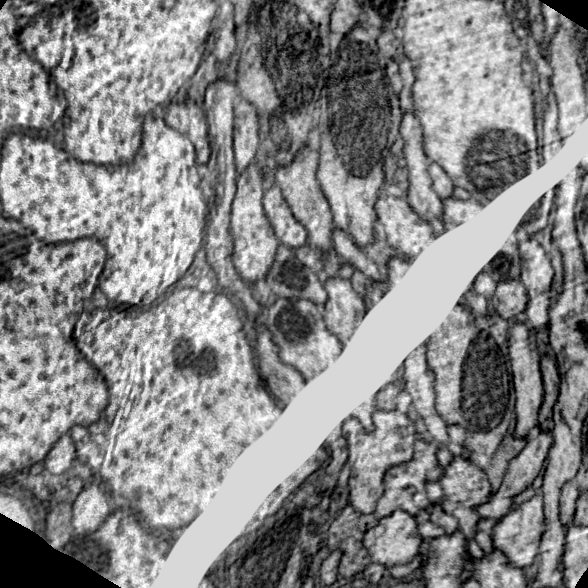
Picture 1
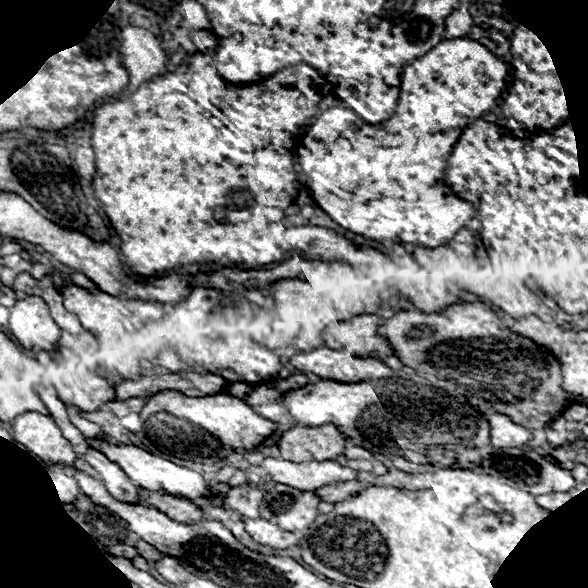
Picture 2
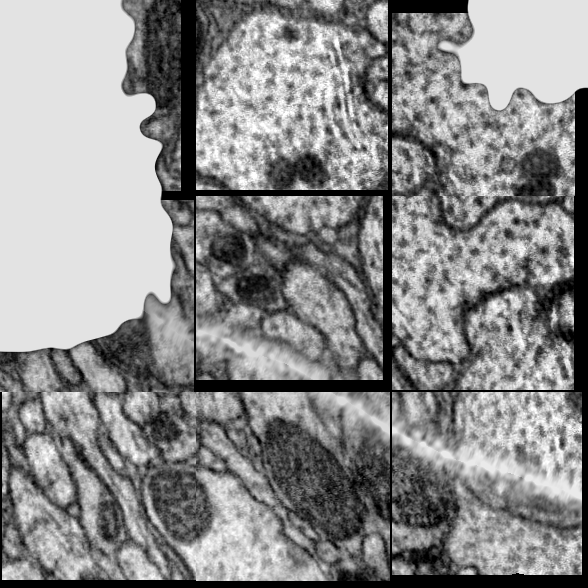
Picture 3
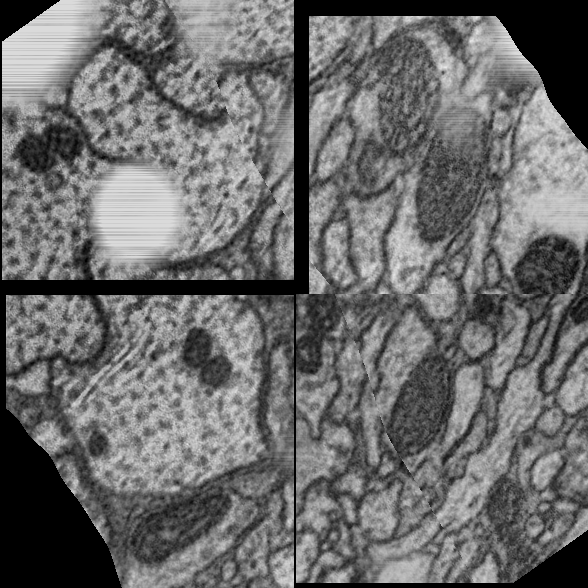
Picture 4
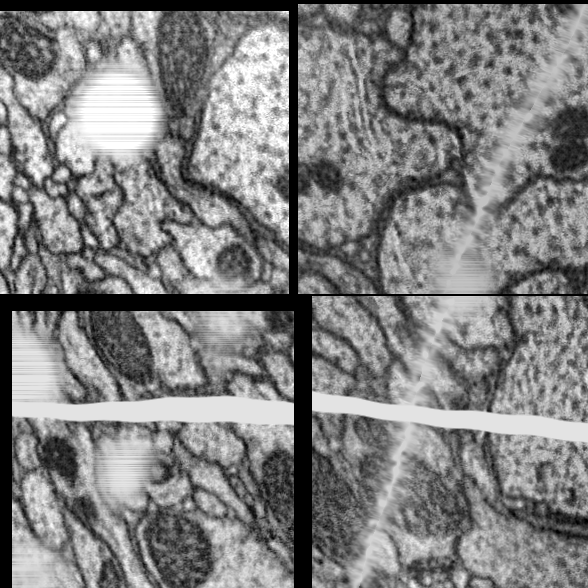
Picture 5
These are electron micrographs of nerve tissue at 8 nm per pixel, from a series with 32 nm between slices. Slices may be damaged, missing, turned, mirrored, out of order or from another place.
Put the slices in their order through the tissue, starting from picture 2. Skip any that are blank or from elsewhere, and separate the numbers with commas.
2, 5, 1, 3, 4

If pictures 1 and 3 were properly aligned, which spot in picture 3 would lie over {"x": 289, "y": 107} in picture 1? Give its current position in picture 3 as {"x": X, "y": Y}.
{"x": 372, "y": 436}

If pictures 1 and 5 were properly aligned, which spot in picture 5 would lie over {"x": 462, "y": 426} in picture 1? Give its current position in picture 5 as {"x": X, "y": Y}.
{"x": 97, "y": 285}

